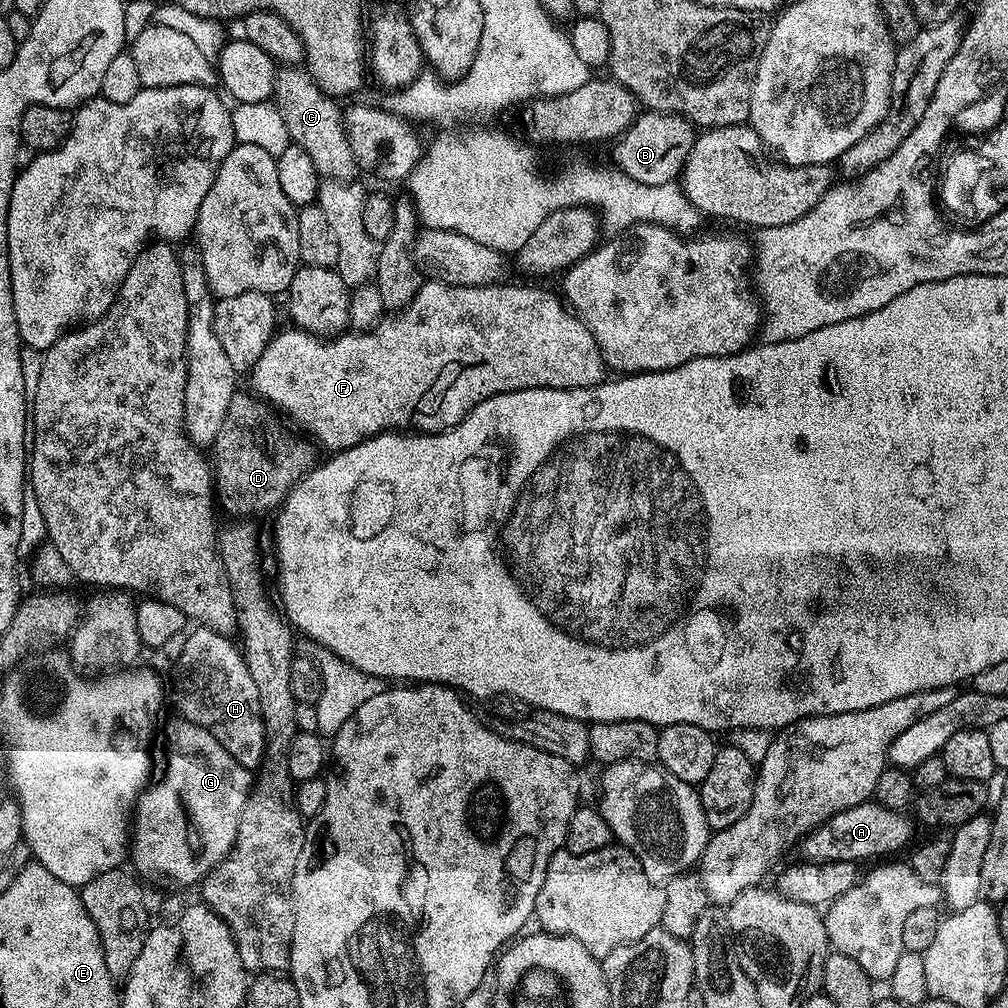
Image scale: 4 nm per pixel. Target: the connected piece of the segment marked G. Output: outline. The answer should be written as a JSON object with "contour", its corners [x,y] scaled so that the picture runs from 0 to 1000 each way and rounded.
{"contour":[[[179,712],[176,715],[175,723],[167,730],[167,755],[163,758],[159,775],[148,777],[135,796],[133,813],[129,817],[129,857],[131,853],[130,860],[140,870],[152,869],[155,873],[172,873],[175,877],[194,879],[233,840],[234,817],[251,782],[252,770],[247,762],[232,756],[228,744],[224,744],[212,728],[200,724],[200,720],[189,718],[188,714]]]}

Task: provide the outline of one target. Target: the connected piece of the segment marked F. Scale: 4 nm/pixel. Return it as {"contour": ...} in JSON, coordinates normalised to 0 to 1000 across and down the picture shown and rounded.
{"contour":[[[425,276],[405,303],[382,313],[373,324],[366,325],[363,329],[345,327],[338,332],[322,336],[293,323],[287,324],[287,329],[275,328],[264,343],[264,347],[260,347],[260,355],[256,355],[256,359],[250,365],[248,370],[250,385],[263,402],[269,403],[275,410],[283,409],[300,428],[307,429],[319,443],[326,444],[324,446],[326,449],[332,450],[342,448],[345,444],[355,442],[361,437],[386,427],[412,427],[417,431],[441,429],[443,425],[454,423],[454,419],[458,419],[458,415],[462,415],[462,411],[466,411],[470,403],[494,391],[527,385],[590,385],[591,382],[600,380],[599,353],[595,350],[589,331],[585,331],[585,327],[577,320],[575,314],[562,308],[554,294],[552,296],[534,286],[515,286],[512,282],[504,281],[450,284],[432,276]]]}

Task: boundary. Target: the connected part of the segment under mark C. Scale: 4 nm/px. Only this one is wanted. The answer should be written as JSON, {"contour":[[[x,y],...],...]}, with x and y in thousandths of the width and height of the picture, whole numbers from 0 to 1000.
{"contour":[[[298,65],[275,66],[270,99],[276,113],[280,113],[280,121],[284,121],[284,129],[290,142],[300,145],[300,149],[308,153],[318,177],[347,180],[354,178],[355,164],[351,149],[347,149],[347,137],[341,128],[338,104],[333,104],[336,102],[313,84],[305,69]]]}

